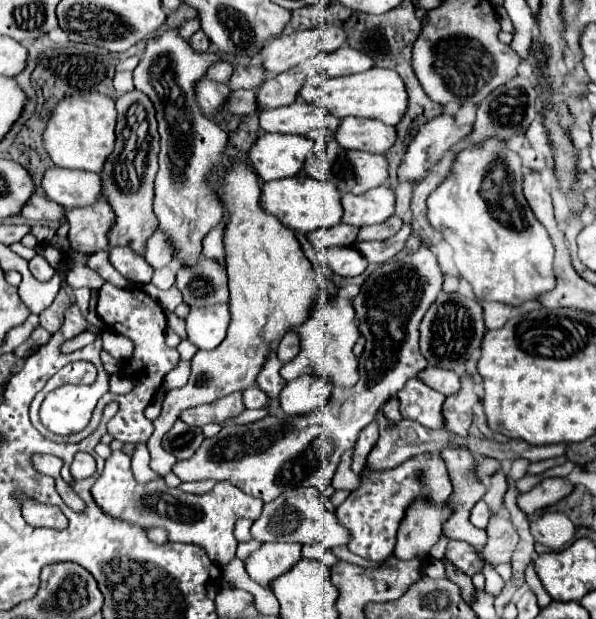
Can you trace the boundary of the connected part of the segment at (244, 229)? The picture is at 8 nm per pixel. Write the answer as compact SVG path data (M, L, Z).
M234 159L222 167L218 199L222 199L228 215L224 225L224 249L230 285L230 331L214 351L198 351L192 357L192 375L188 385L168 391L164 399L162 415L154 421L154 433L146 443L152 455L150 467L160 475L168 475L176 463L176 457L160 447L162 435L174 425L176 417L188 407L212 403L224 395L254 385L270 345L292 325L300 325L308 317L314 293L318 293L314 267L306 259L294 233L260 209L258 177L246 161Z

